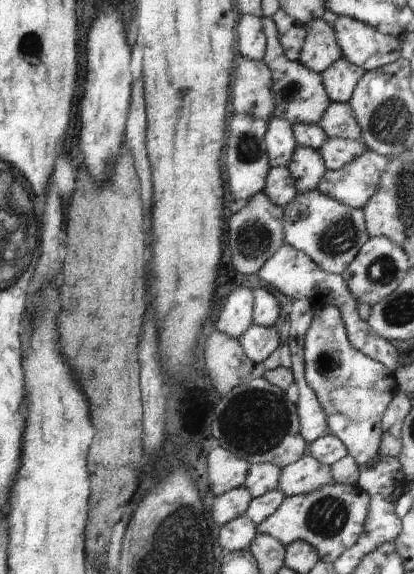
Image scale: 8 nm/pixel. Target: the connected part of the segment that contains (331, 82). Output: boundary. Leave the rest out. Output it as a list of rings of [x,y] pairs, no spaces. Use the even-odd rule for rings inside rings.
[[[339,58],[329,69],[320,73],[327,97],[332,102],[349,103],[354,89],[365,72],[361,67],[349,63],[347,59]]]

